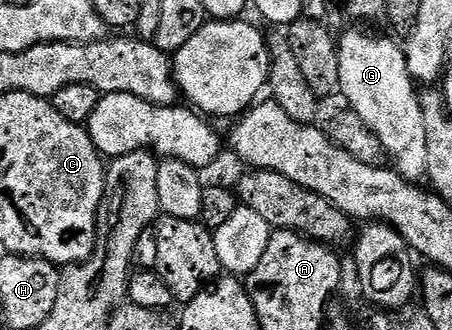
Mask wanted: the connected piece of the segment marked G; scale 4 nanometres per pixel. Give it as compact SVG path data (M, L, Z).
M365 30L346 31L337 40L338 44L338 86L337 90L347 99L349 108L358 115L363 125L374 132L382 142L382 150L387 156L394 158L393 170L407 181L421 180L426 173L426 119L422 116L422 107L414 100L416 83L406 71L403 59L403 48L390 39L377 39L374 35L365 35Z

